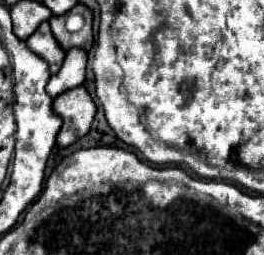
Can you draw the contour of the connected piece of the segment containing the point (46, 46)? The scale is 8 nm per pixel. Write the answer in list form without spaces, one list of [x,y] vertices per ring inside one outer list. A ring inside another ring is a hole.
[[[48,22],[40,24],[40,28],[26,40],[26,46],[38,54],[42,60],[48,62],[48,68],[50,68],[50,74],[56,74],[64,62],[64,56],[66,52],[60,48],[60,44],[56,44],[52,32],[50,32],[50,26]]]

